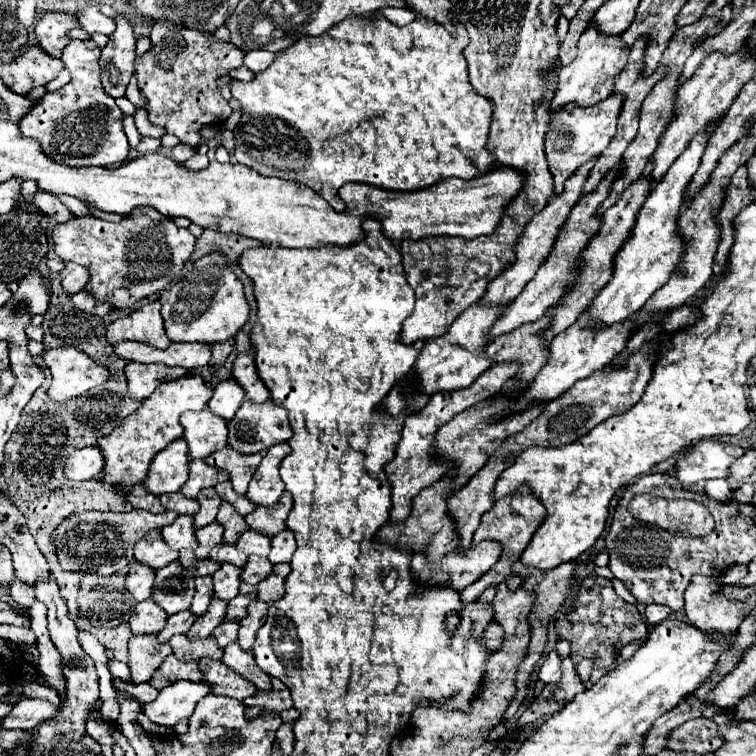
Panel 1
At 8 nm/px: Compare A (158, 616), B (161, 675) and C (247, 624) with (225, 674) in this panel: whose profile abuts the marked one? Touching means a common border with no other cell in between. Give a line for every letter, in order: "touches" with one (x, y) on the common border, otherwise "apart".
A: apart
B: touches (201, 670)
C: apart

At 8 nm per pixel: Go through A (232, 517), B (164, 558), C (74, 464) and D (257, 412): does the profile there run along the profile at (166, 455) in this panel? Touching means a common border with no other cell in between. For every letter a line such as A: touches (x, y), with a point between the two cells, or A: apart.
A: apart
B: apart
C: apart
D: apart

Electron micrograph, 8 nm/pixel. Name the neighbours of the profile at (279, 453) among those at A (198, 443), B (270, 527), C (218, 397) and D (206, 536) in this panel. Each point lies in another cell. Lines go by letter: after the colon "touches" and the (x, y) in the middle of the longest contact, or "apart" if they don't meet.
A: apart
B: touches (273, 503)
C: apart
D: apart

